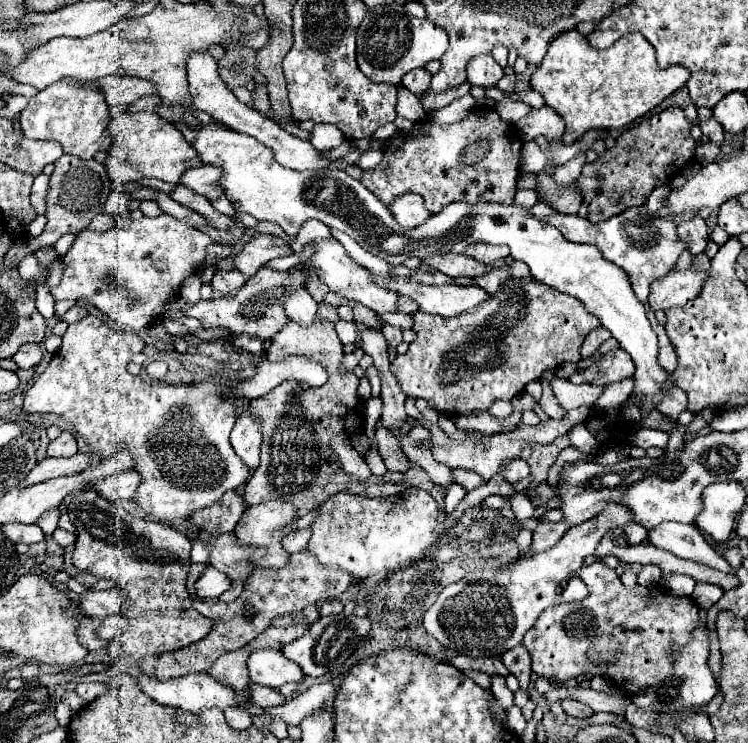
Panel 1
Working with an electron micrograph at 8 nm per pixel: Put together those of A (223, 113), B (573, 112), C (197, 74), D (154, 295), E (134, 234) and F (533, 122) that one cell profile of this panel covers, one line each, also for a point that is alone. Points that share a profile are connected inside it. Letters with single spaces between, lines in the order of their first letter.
A C
B
D E
F

